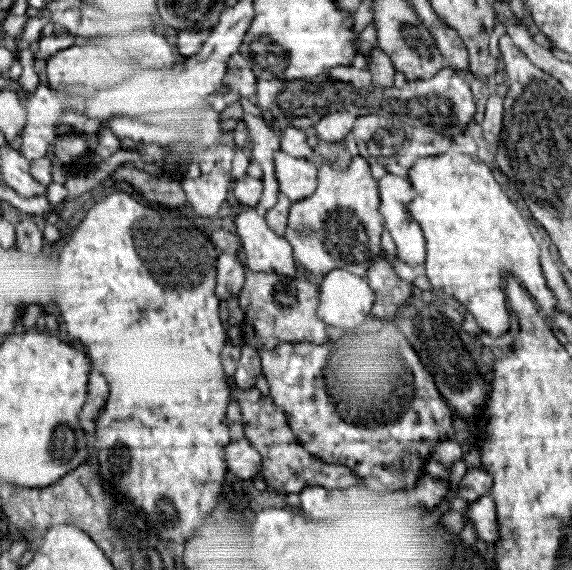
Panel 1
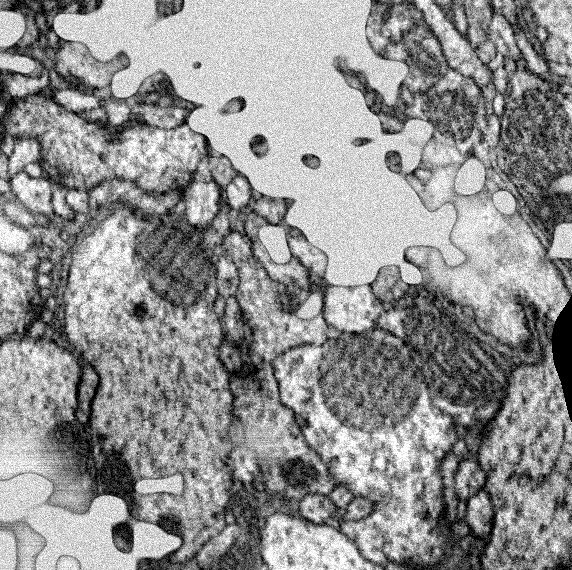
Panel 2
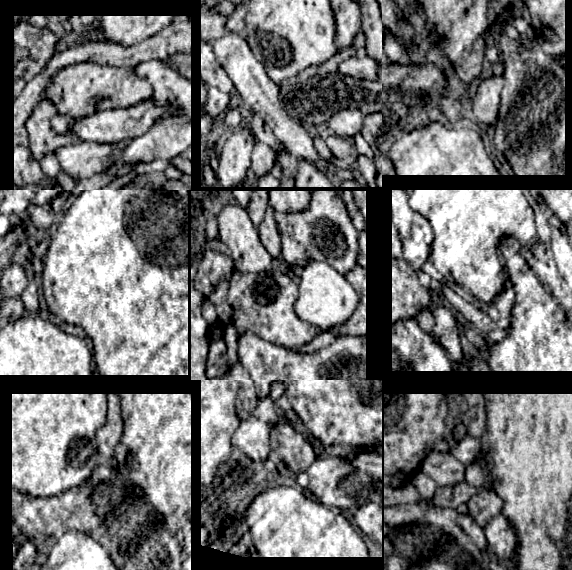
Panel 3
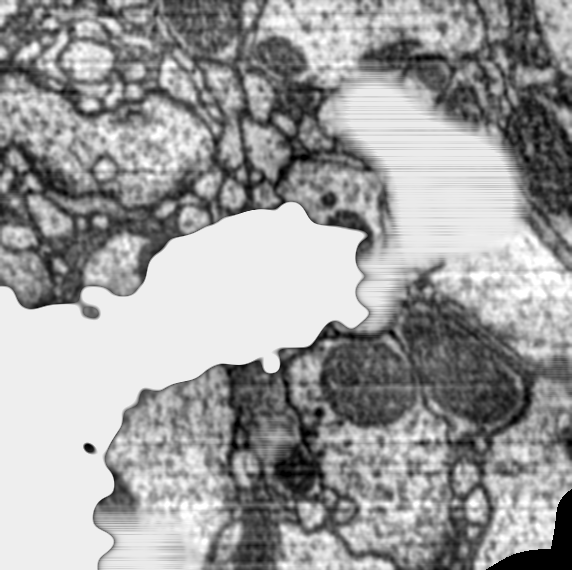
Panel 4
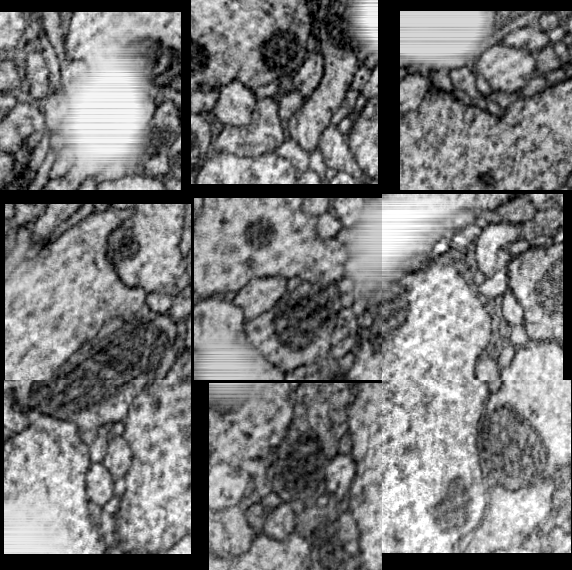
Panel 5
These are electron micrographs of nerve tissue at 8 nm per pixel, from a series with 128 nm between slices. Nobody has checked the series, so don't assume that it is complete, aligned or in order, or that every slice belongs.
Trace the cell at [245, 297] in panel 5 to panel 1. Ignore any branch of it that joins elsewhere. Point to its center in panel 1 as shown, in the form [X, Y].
[266, 252]

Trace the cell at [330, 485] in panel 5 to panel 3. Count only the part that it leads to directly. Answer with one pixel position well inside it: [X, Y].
[252, 436]

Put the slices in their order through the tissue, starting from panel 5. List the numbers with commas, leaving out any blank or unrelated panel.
5, 4, 2, 1, 3

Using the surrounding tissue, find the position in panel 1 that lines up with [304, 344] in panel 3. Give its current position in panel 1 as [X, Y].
[320, 343]

